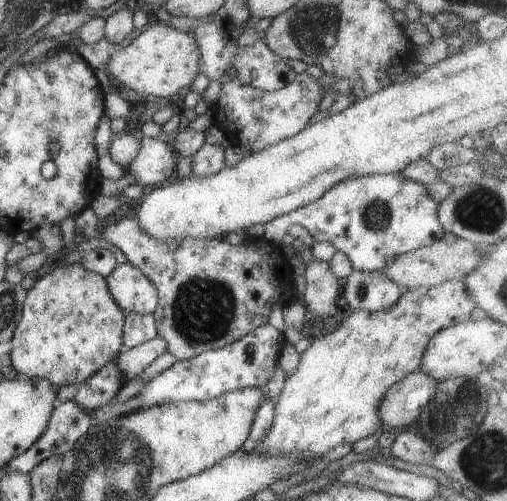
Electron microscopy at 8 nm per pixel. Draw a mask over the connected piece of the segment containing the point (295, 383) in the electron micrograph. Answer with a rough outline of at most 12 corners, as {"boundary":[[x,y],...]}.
{"boundary":[[461,280],[312,339],[240,450],[320,458],[382,428],[388,388],[468,321]]}

